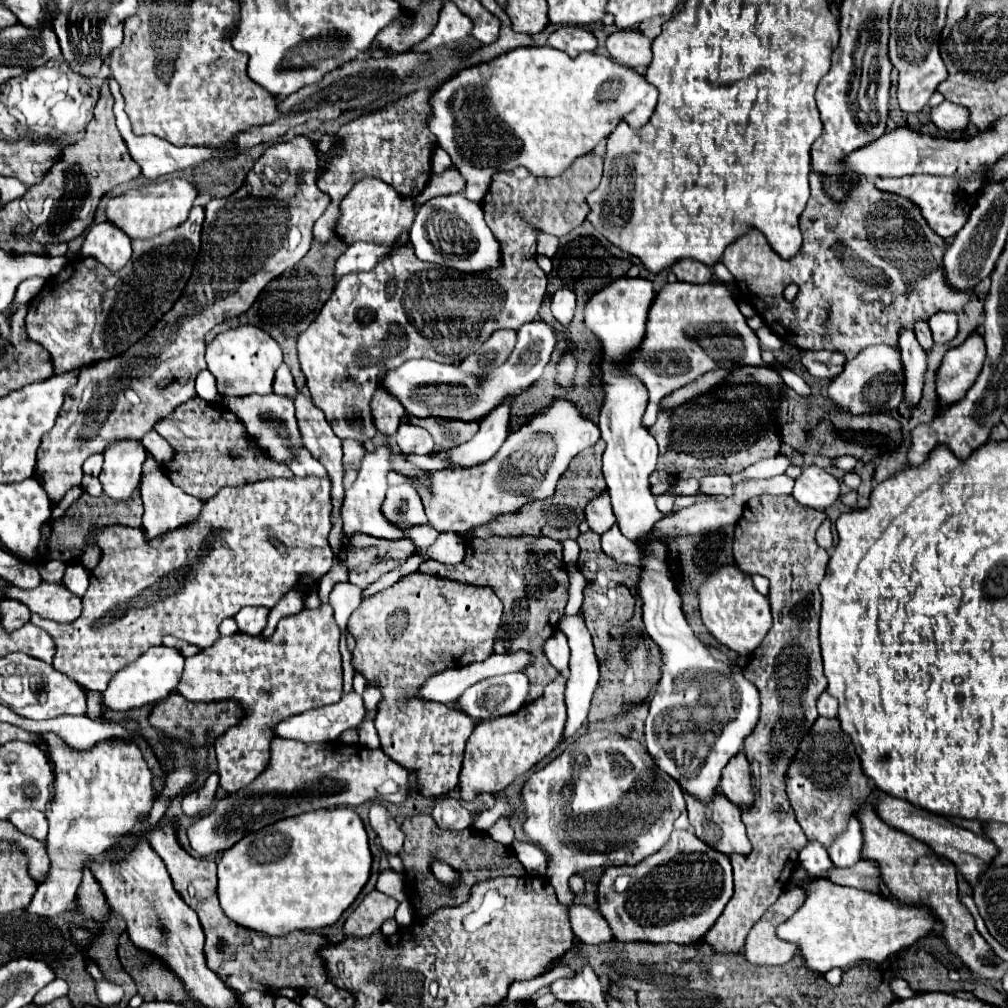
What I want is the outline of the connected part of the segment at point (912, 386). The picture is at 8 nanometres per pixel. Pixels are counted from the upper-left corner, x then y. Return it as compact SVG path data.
M900 329L900 355L904 361L904 403L908 409L916 409L924 389L926 355L912 329Z

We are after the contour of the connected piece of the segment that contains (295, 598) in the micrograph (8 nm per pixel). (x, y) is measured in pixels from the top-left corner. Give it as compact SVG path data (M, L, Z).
M304 579L302 581L304 585L300 585L296 591L290 591L272 611L270 611L270 617L268 617L268 625L266 625L266 629L262 631L262 635L264 637L270 637L272 633L274 633L274 629L276 629L276 623L282 619L282 617L286 617L286 615L294 615L294 613L298 613L298 611L302 611L304 609L304 589L306 589L306 585L310 583L308 579Z

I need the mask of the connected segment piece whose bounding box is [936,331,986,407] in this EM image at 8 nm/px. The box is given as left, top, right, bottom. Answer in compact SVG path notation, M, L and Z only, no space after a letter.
M978 331L968 335L968 339L948 349L942 359L938 377L936 377L936 391L940 395L940 407L948 407L956 403L976 381L982 363L984 363L984 337Z

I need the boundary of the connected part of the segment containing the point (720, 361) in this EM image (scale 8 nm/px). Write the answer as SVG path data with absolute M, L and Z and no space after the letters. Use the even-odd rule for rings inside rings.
M684 281L666 283L660 293L656 295L650 315L648 315L648 327L646 327L646 339L640 347L640 351L632 357L632 373L642 379L642 383L650 391L650 405L648 413L644 417L644 423L648 427L656 421L660 401L662 397L670 395L674 389L692 383L696 377L704 375L706 371L714 369L730 369L734 365L766 365L760 357L760 345L756 333L746 323L746 317L740 313L740 291L736 289L736 283L732 283L734 291L730 291L730 285L720 281L708 281L704 285L692 285Z

